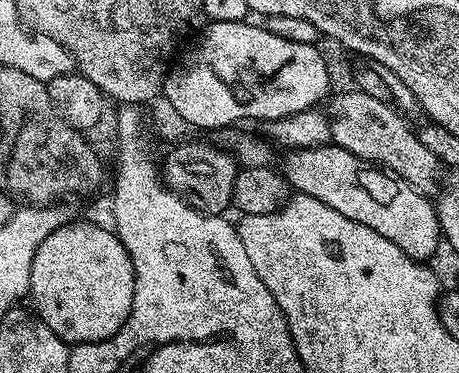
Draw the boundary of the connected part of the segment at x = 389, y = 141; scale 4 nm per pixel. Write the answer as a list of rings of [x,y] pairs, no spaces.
[[[356,88],[349,89],[343,94],[335,93],[329,99],[328,117],[333,145],[352,152],[367,164],[377,164],[381,169],[389,170],[424,195],[433,195],[440,186],[440,163],[428,148],[424,148],[424,144],[420,144],[415,127],[410,127],[406,123],[409,121],[390,102],[376,100],[376,96],[368,96]]]

